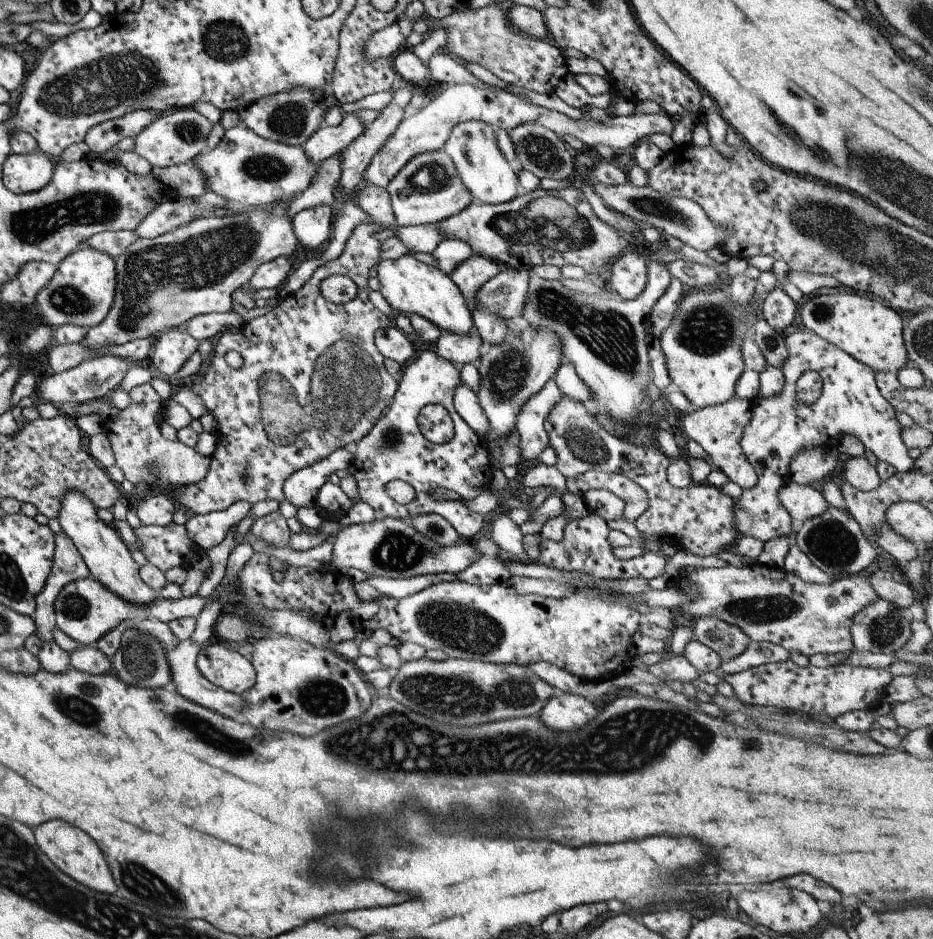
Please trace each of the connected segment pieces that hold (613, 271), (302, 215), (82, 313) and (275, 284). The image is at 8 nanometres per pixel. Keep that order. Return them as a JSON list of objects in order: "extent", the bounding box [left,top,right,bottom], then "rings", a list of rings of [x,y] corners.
[{"extent":[606,252,646,299],"rings":[[[625,252],[612,263],[606,283],[622,299],[635,299],[645,287],[646,258],[637,252]]]},{"extent":[291,206,335,253],"rings":[[[332,206],[305,208],[291,218],[293,234],[307,253],[322,250],[330,239],[334,227],[335,214]]]},{"extent":[35,244,115,329],"rings":[[[81,244],[63,258],[47,285],[35,294],[35,303],[39,306],[44,323],[54,329],[66,324],[84,328],[100,324],[113,303],[115,276],[114,260],[108,254]]]},{"extent":[246,256,291,291],"rings":[[[279,256],[270,262],[261,264],[249,278],[246,288],[251,291],[261,289],[273,290],[273,288],[278,290],[286,282],[289,270],[291,270],[289,260]]]}]

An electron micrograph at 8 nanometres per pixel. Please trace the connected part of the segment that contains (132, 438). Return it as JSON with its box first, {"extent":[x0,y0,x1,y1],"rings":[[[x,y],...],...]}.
{"extent":[103,383,210,487],"rings":[[[147,383],[131,388],[127,392],[131,402],[117,414],[117,418],[103,422],[107,440],[115,465],[123,473],[124,479],[132,485],[155,484],[171,487],[193,484],[201,481],[209,467],[210,456],[197,456],[193,447],[187,447],[178,441],[170,442],[160,434],[160,423],[165,413],[164,403],[155,392],[155,384]]]}

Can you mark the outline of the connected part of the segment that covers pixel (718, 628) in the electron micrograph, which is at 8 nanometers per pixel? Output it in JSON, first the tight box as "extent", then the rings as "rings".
{"extent":[693,616,750,661],"rings":[[[703,616],[693,623],[693,641],[707,646],[721,661],[735,659],[746,650],[750,640],[737,626],[731,626],[713,616]]]}

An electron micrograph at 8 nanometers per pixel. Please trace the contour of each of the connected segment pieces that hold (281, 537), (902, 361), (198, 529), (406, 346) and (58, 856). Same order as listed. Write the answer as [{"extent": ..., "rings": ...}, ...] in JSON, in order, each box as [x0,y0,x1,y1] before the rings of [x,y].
[{"extent":[249,511,291,548],"rings":[[[276,511],[256,518],[249,526],[249,534],[261,538],[265,544],[269,544],[273,548],[285,548],[291,533],[287,528],[285,518],[281,516],[279,511]]]},{"extent":[799,288,908,373],"rings":[[[841,288],[835,294],[817,294],[809,298],[799,308],[799,320],[811,333],[869,366],[874,372],[896,373],[908,363],[901,318],[897,311],[883,306],[879,300],[871,300],[868,296],[846,292]]]},{"extent":[184,501,251,551],"rings":[[[237,501],[226,510],[213,511],[205,515],[190,515],[184,528],[187,538],[195,542],[202,551],[214,548],[225,538],[227,530],[248,515],[251,505],[245,501]]]},{"extent":[373,325,413,365],"rings":[[[393,325],[379,328],[374,333],[373,342],[382,358],[393,360],[399,365],[405,364],[413,354],[412,343],[406,334]]]},{"extent":[33,820,115,894],"rings":[[[51,820],[45,822],[41,826],[37,826],[33,830],[35,834],[35,842],[39,851],[66,876],[69,876],[74,882],[85,886],[88,890],[93,890],[100,894],[113,894],[115,892],[115,882],[109,874],[109,868],[99,852],[99,848],[95,846],[95,842],[91,838],[87,838],[87,834],[83,834],[79,828],[69,826],[67,822],[59,822],[59,820]]]}]

